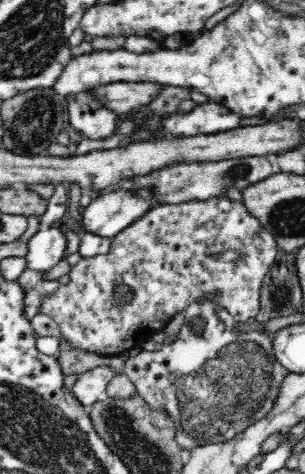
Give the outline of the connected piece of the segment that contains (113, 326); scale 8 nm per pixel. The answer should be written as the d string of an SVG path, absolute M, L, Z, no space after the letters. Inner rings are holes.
M214 197L207 201L192 201L180 204L165 204L156 205L150 210L144 212L142 216L138 216L132 224L129 224L120 230L116 236L113 236L112 242L109 246L108 252L104 254L97 254L90 258L81 258L76 266L71 268L69 272L70 283L66 286L61 286L54 293L46 295L41 292L41 304L38 313L51 318L58 324L60 336L66 340L73 349L80 349L82 351L112 357L114 355L123 356L136 346L141 347L147 339L150 339L154 333L158 333L169 324L174 318L174 315L186 310L190 304L198 301L201 297L212 293L216 297L216 301L222 305L222 308L228 311L236 323L240 325L251 325L255 322L256 316L260 311L260 294L264 278L269 275L271 266L275 263L277 254L279 252L275 237L271 232L255 217L252 216L244 203L238 203L226 197ZM119 285L126 285L134 291L134 298L128 306L113 306L113 295L115 289Z

